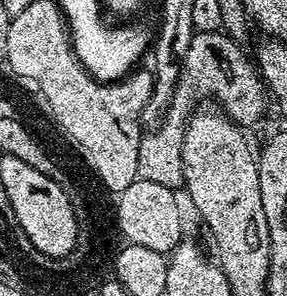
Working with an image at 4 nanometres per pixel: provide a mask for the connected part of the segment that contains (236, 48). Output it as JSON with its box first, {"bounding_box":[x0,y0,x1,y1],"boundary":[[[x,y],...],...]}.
{"bounding_box":[137,32,269,190],"boundary":[[[196,32],[189,43],[187,54],[183,56],[183,63],[179,70],[179,82],[175,84],[175,90],[171,96],[171,102],[167,105],[167,111],[161,120],[154,126],[152,133],[144,132],[139,138],[139,150],[137,151],[137,171],[142,180],[149,183],[161,183],[161,187],[169,187],[178,190],[183,185],[183,136],[187,130],[187,122],[196,112],[198,103],[202,97],[212,97],[218,108],[224,114],[236,115],[235,113],[263,113],[269,105],[269,93],[265,88],[265,82],[259,76],[259,70],[252,58],[245,54],[244,46],[238,45],[225,32],[213,33]]]}

